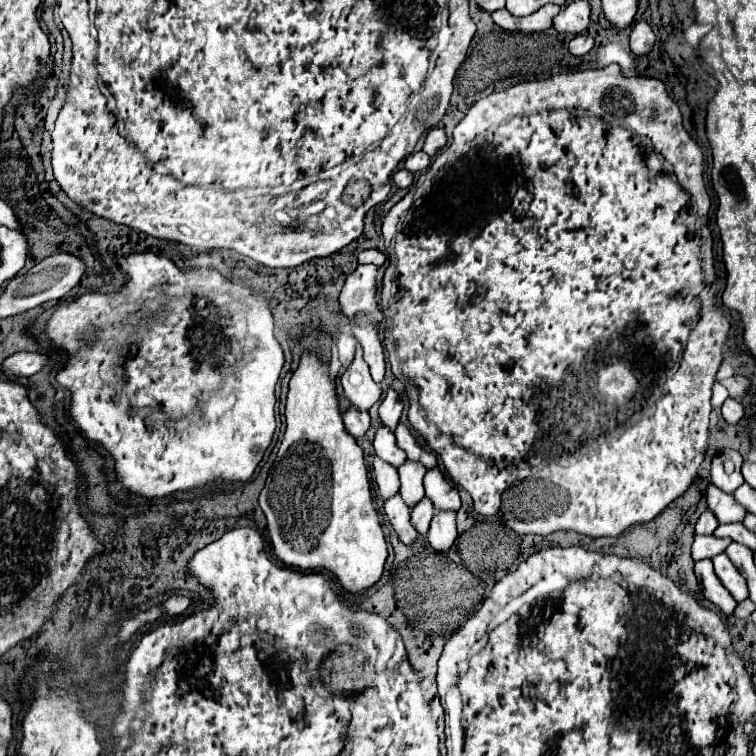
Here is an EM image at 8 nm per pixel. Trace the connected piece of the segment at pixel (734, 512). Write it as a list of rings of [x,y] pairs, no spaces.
[[[709,484],[707,486],[707,492],[705,492],[705,498],[707,498],[707,508],[717,516],[717,520],[721,524],[725,522],[741,522],[747,514],[745,508],[741,508],[731,494],[725,494],[721,492],[717,486]]]

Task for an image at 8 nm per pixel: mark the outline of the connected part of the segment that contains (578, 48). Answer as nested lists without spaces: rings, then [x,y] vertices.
[[[579,34],[579,36],[575,36],[575,38],[569,42],[569,52],[571,52],[571,56],[583,56],[583,54],[587,54],[591,48],[593,48],[593,38],[589,38],[589,36],[585,36],[585,34]]]

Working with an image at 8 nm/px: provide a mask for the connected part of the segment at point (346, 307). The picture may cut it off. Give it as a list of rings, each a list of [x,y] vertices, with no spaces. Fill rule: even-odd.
[[[359,264],[353,274],[347,276],[343,290],[339,294],[339,304],[341,304],[341,312],[349,318],[351,322],[351,332],[353,336],[359,340],[361,348],[363,348],[363,358],[369,364],[369,372],[373,376],[375,382],[381,382],[385,376],[385,356],[383,356],[383,344],[377,336],[377,328],[383,320],[383,314],[379,310],[377,304],[377,266],[373,264]]]

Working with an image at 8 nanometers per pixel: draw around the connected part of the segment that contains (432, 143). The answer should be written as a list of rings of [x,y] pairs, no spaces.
[[[435,126],[435,128],[431,128],[431,130],[427,132],[427,136],[425,136],[423,152],[429,154],[429,156],[437,156],[437,154],[443,150],[445,144],[447,144],[447,136],[445,136],[443,128]]]

